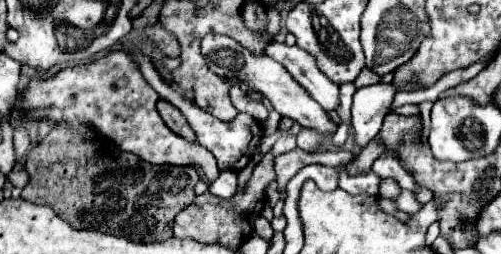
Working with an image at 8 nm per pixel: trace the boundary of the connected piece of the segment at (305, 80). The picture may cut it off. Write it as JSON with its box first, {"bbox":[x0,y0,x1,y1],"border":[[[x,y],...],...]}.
{"bbox":[264,41,338,111],"border":[[[270,41],[264,53],[278,61],[294,77],[294,81],[298,81],[326,111],[338,111],[338,85],[328,81],[328,77],[324,77],[320,69],[316,69],[316,61],[312,61],[312,57],[304,53],[304,49],[300,49],[298,45],[288,47],[286,43]]]}

